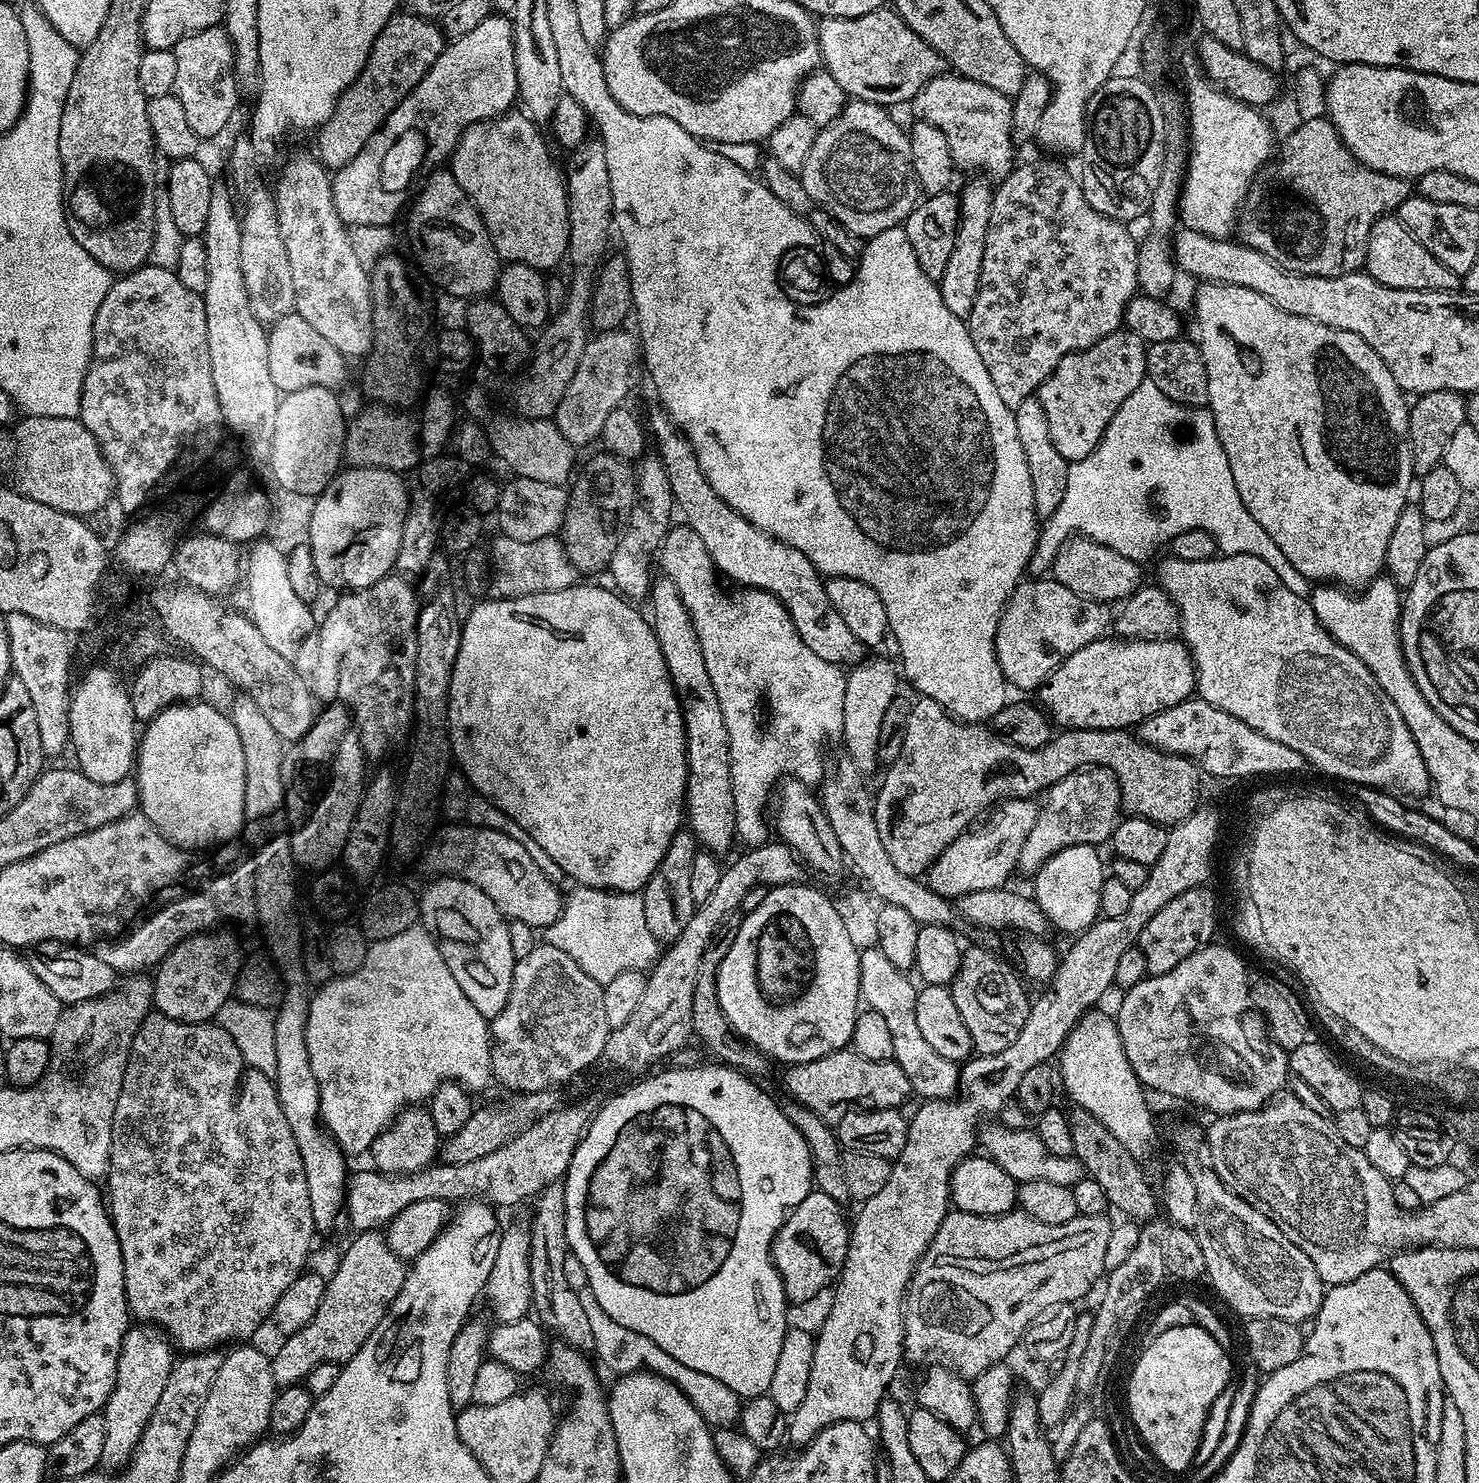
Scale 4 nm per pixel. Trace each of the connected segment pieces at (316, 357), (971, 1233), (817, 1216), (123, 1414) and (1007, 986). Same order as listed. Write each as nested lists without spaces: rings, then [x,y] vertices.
[[[295,310],[278,318],[267,329],[268,363],[270,379],[281,394],[303,390],[306,386],[322,386],[333,390],[339,389],[339,384],[348,376],[349,361],[341,352],[334,350],[306,318],[302,318]]]
[[[1013,1210],[1002,1213],[1001,1216],[983,1216],[982,1214],[972,1214],[962,1211],[949,1211],[948,1216],[938,1226],[938,1234],[930,1242],[930,1246],[925,1250],[918,1263],[916,1263],[916,1273],[912,1276],[912,1282],[908,1285],[908,1295],[904,1302],[904,1355],[903,1359],[912,1364],[920,1364],[923,1360],[928,1360],[931,1356],[937,1356],[937,1361],[943,1362],[953,1372],[957,1372],[962,1377],[974,1378],[982,1374],[982,1370],[990,1370],[990,1366],[1007,1361],[1008,1355],[1024,1339],[1024,1332],[1032,1324],[1042,1310],[1046,1310],[1055,1304],[1070,1304],[1080,1302],[1080,1299],[1091,1290],[1096,1284],[1096,1279],[1105,1275],[1106,1269],[1104,1259],[1106,1258],[1106,1242],[1110,1242],[1110,1230],[1113,1221],[1107,1215],[1103,1216],[1075,1216],[1070,1222],[1062,1222],[1058,1226],[1050,1226],[1030,1218],[1024,1212]]]
[[[813,1190],[788,1213],[783,1226],[777,1230],[770,1255],[782,1278],[785,1297],[793,1305],[814,1299],[828,1283],[829,1287],[839,1277],[846,1262],[850,1231],[850,1220],[844,1217],[843,1210],[842,1204],[829,1194]]]
[[[132,1326],[129,1327],[128,1332],[124,1336],[124,1341],[122,1342],[122,1346],[120,1347],[120,1357],[118,1358],[118,1362],[116,1363],[116,1385],[114,1386],[114,1390],[110,1394],[110,1398],[106,1403],[104,1403],[104,1407],[102,1409],[102,1415],[104,1417],[104,1459],[103,1463],[105,1465],[108,1464],[116,1464],[116,1465],[108,1465],[108,1466],[123,1466],[127,1464],[128,1457],[131,1456],[134,1449],[138,1446],[138,1442],[142,1438],[142,1430],[146,1430],[146,1426],[148,1425],[148,1419],[150,1418],[150,1414],[154,1414],[154,1406],[158,1406],[158,1398],[162,1398],[162,1390],[166,1390],[166,1382],[170,1378],[170,1370],[172,1369],[174,1363],[174,1355],[172,1356],[172,1352],[174,1353],[173,1345],[170,1343],[167,1335],[161,1332],[159,1328],[155,1326]]]
[[[986,948],[963,949],[958,966],[958,974],[952,980],[950,991],[954,998],[954,1006],[958,1006],[958,1014],[962,1014],[962,1022],[966,1022],[966,1030],[970,1030],[970,1042],[979,1055],[998,1054],[1022,1034],[1022,1026],[1026,1026],[1030,995],[1024,989],[1025,981],[1018,975],[1017,969],[999,960]]]

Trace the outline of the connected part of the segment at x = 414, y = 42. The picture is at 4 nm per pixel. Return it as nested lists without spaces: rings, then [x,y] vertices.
[[[407,10],[391,16],[378,34],[359,78],[341,94],[328,121],[315,133],[315,151],[320,163],[329,170],[339,170],[351,162],[384,125],[385,118],[416,89],[418,82],[422,82],[430,66],[434,66],[436,56],[444,52],[445,43],[439,23],[429,17]]]

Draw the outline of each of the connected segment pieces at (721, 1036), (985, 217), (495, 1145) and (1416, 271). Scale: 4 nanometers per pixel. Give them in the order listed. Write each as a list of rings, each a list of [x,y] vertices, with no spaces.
[[[733,914],[727,916],[718,926],[711,942],[708,944],[706,954],[702,954],[702,966],[698,970],[698,986],[694,986],[694,1010],[692,1011],[692,1031],[693,1035],[714,1054],[721,1063],[728,1064],[737,1070],[744,1071],[752,1076],[759,1076],[770,1067],[770,1061],[764,1053],[758,1051],[751,1044],[745,1043],[737,1034],[735,1034],[726,1022],[722,1014],[721,1007],[718,1006],[716,994],[716,975],[718,968],[722,966],[722,958],[726,958],[726,953],[730,950],[734,938],[740,929],[741,917]]]
[[[972,178],[961,192],[960,221],[954,234],[954,250],[950,250],[950,259],[946,262],[946,270],[942,270],[939,280],[942,302],[950,309],[950,314],[967,318],[970,310],[974,310],[974,298],[978,294],[980,275],[982,274],[982,254],[986,254],[986,230],[990,226],[990,206],[992,205],[993,185],[984,178]]]
[[[517,1092],[509,1095],[509,1100],[500,1100],[497,1104],[488,1104],[485,1108],[477,1107],[471,1118],[458,1130],[458,1134],[447,1137],[441,1143],[438,1153],[439,1159],[445,1164],[465,1164],[474,1162],[474,1158],[486,1158],[486,1154],[494,1154],[506,1142],[522,1134],[534,1122],[538,1122],[546,1114],[550,1114],[558,1107],[557,1093],[546,1092]]]
[[[1395,215],[1379,216],[1370,230],[1368,249],[1364,259],[1367,275],[1373,276],[1382,286],[1390,286],[1398,290],[1418,290],[1419,292],[1455,292],[1461,287],[1462,280],[1450,270],[1450,266],[1442,266],[1410,230]]]

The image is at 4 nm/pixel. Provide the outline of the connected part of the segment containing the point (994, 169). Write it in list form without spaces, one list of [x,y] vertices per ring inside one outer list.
[[[941,74],[918,90],[910,102],[910,109],[916,120],[930,122],[930,126],[938,126],[938,130],[946,134],[952,162],[957,169],[965,168],[972,172],[968,174],[983,174],[999,182],[1014,167],[1012,105],[1010,97],[990,86],[982,86],[982,82],[974,82],[959,74]]]

